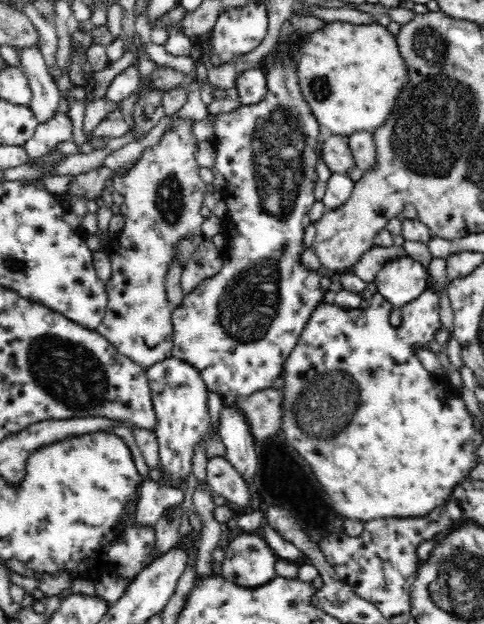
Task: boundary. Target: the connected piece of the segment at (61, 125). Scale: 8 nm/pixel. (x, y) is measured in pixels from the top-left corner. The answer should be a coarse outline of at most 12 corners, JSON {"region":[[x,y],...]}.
{"region":[[67,113],[42,123],[23,144],[29,158],[42,157],[73,139]]}

